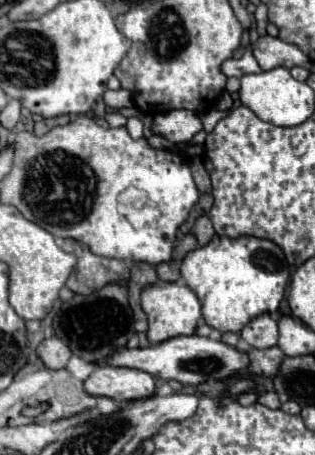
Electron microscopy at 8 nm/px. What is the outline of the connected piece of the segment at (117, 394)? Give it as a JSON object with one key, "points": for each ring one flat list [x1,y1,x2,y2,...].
{"points":[[99,365,85,381,85,391,115,401,131,401,137,397,151,397,155,393,155,381,153,375,139,369]]}

